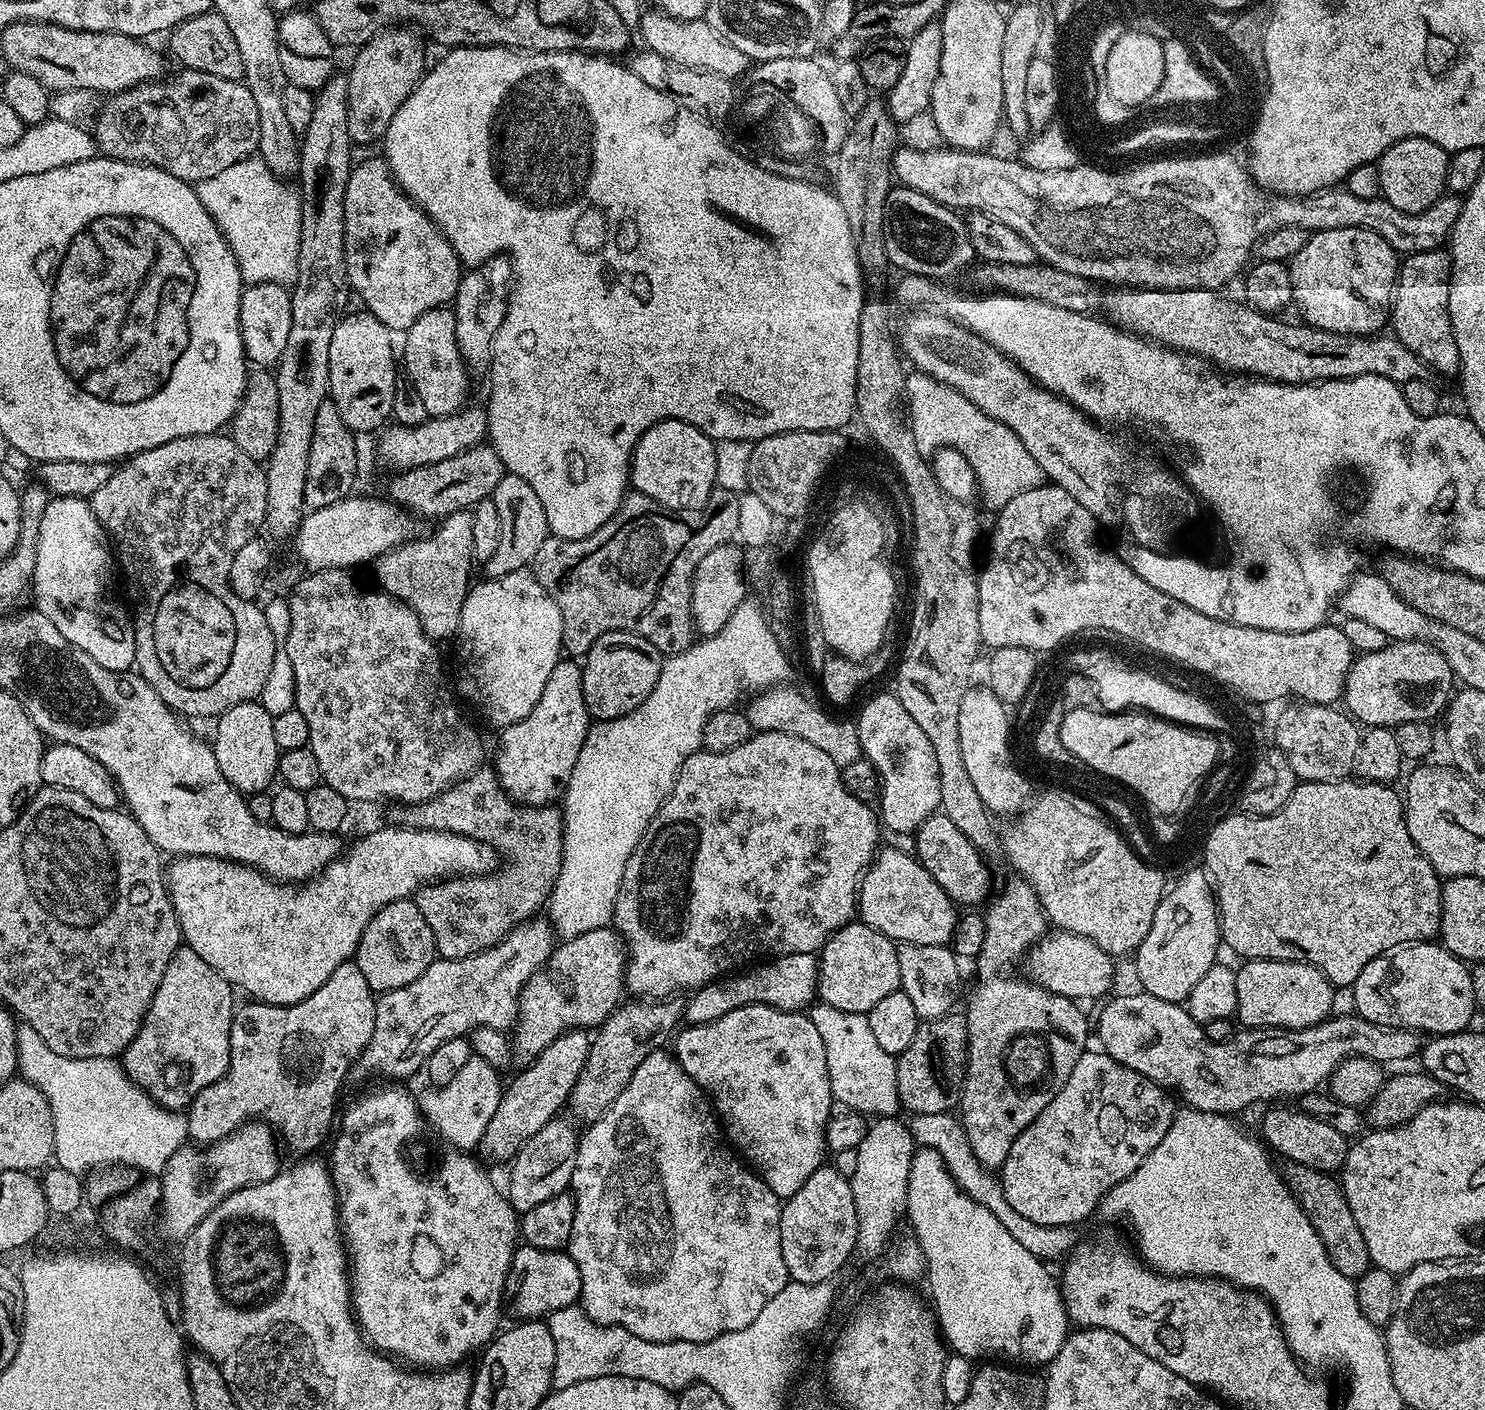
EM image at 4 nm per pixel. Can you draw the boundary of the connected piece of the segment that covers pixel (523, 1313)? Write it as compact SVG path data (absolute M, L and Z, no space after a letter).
M524 1244L517 1247L512 1255L510 1270L504 1283L504 1299L510 1304L512 1300L512 1312L516 1318L547 1318L553 1312L576 1304L580 1298L581 1286L578 1266L567 1251L538 1250Z

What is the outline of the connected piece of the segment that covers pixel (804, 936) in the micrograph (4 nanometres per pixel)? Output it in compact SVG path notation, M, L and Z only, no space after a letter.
M757 731L749 740L742 742L738 746L734 746L725 752L709 752L701 750L696 752L690 758L686 758L686 762L680 767L680 773L676 776L676 781L672 787L672 793L664 800L664 804L658 810L658 814L654 814L654 818L648 823L646 834L642 834L642 842L638 842L638 846L634 850L634 854L630 854L630 862L626 862L626 870L622 878L622 886L618 890L618 898L616 899L616 909L612 915L612 924L614 925L620 937L624 939L626 945L626 967L624 970L624 987L633 997L636 998L668 998L679 988L689 988L695 990L701 988L703 984L708 984L711 980L723 977L725 974L731 973L739 960L748 960L751 956L760 956L756 958L775 958L778 956L789 956L790 954L806 954L807 952L816 954L823 948L824 944L839 930L842 926L853 923L854 917L858 912L858 893L860 891L860 877L868 870L869 864L876 858L878 849L881 847L880 832L882 833L882 824L878 819L877 813L865 802L861 797L855 796L844 784L841 765L836 764L835 760L826 754L825 750L820 750L813 743L806 741L804 738L796 737L794 734L786 732L767 732Z

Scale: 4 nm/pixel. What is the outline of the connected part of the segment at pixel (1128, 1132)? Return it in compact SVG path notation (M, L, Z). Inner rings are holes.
M1103 1050L1092 1051L1082 1053L1078 1062L1074 1062L1074 1070L1070 1070L1070 1078L1066 1078L1066 1086L1054 1094L1054 1102L1018 1134L1002 1169L1007 1201L1022 1218L1035 1224L1051 1228L1077 1226L1092 1211L1095 1213L1105 1194L1118 1182L1130 1178L1142 1166L1146 1154L1166 1138L1166 1130L1170 1130L1178 1111L1169 1089L1119 1064Z

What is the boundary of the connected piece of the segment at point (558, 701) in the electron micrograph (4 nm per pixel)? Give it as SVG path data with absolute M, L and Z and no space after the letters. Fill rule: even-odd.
M561 658L554 670L550 670L550 678L546 678L538 706L522 722L514 722L499 733L500 749L496 752L494 771L504 791L517 804L548 806L563 797L574 774L574 762L578 762L578 750L582 750L590 727L582 690L583 673L583 667L575 659Z

